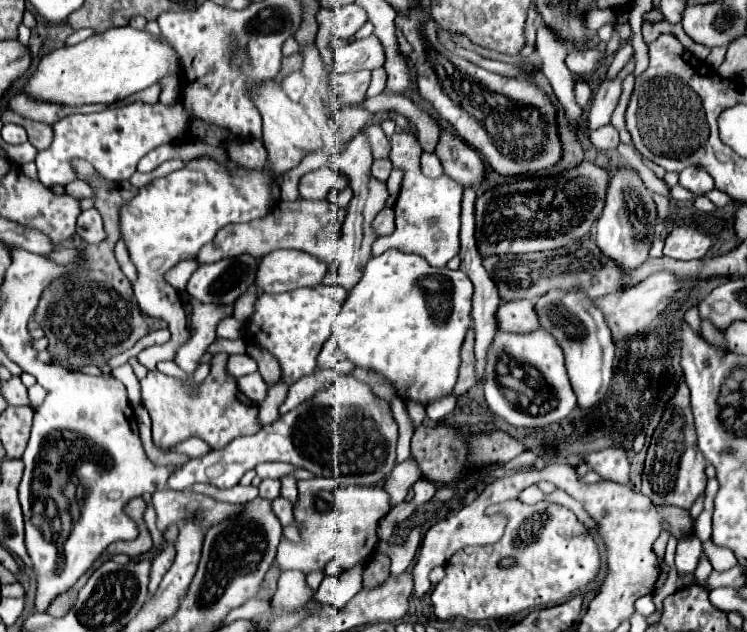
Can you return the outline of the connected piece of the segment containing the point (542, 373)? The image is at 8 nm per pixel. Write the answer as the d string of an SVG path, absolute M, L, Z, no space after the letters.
M544 329L526 335L504 331L496 335L488 353L484 395L494 415L522 429L562 421L576 407L576 395L564 367L564 353L556 339Z

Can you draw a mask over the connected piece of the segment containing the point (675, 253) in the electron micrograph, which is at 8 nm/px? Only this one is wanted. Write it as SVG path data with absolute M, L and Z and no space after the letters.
M676 227L668 233L666 245L664 245L664 255L680 261L690 261L690 259L702 259L712 241L708 235L700 233L694 227Z

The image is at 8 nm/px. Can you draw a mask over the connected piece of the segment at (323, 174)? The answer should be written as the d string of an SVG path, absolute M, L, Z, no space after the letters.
M322 167L316 171L306 173L300 179L298 191L302 199L326 199L332 189L346 187L346 179L332 167Z

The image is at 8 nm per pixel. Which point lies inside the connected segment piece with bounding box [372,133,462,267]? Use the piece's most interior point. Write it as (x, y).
(427, 212)

